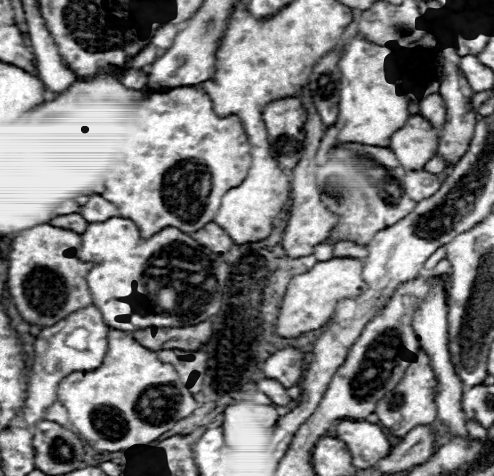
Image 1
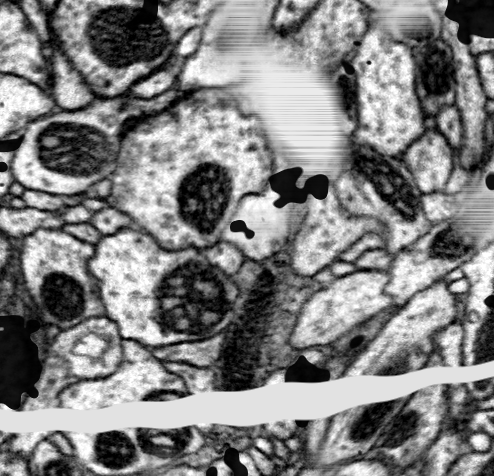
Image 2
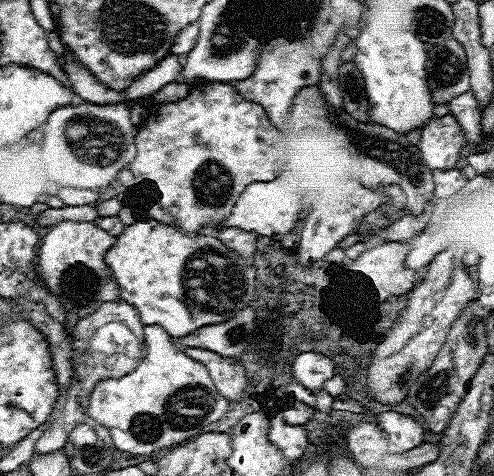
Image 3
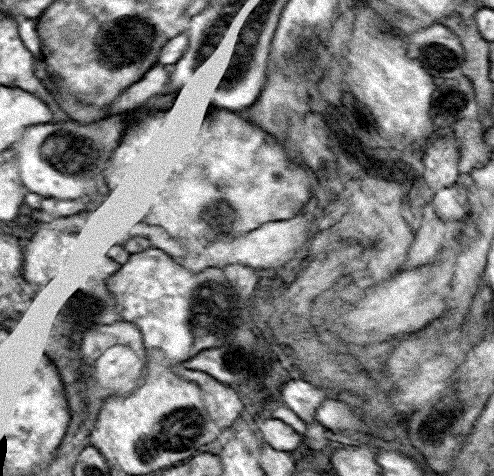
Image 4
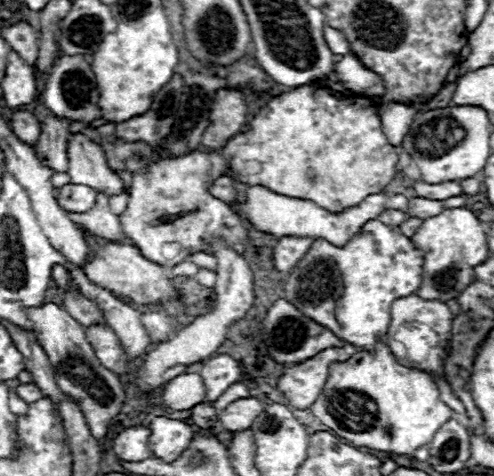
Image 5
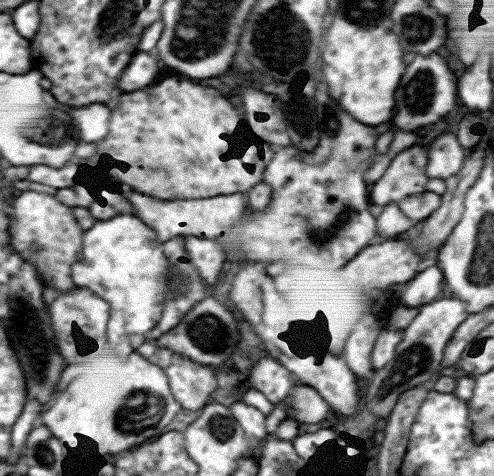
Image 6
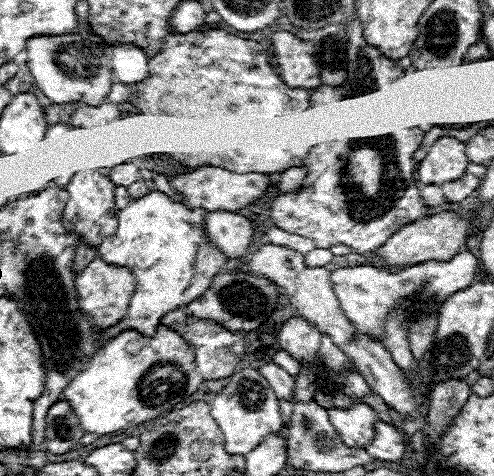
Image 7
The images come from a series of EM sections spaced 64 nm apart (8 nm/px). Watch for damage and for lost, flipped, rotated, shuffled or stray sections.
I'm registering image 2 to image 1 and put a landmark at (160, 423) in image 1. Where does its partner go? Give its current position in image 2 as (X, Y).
(169, 452)

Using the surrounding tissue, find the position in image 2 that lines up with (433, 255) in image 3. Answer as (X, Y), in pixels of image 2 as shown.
(420, 280)

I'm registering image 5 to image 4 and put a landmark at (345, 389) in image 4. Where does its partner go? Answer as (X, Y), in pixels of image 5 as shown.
(179, 362)

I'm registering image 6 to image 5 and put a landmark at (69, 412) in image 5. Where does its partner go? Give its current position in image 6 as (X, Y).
(412, 411)

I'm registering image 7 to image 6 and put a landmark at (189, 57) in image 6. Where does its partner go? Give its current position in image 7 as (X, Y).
(239, 13)

